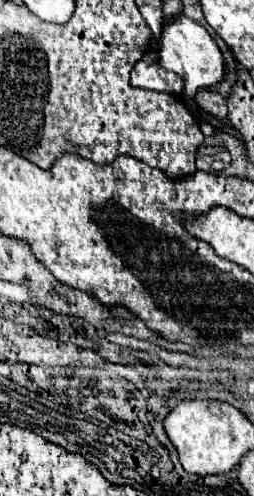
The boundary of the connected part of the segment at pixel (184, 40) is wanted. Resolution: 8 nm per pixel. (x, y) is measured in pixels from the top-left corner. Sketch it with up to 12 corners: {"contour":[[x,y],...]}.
{"contour":[[163,24],[159,64],[189,102],[223,82],[225,60],[203,26]]}

